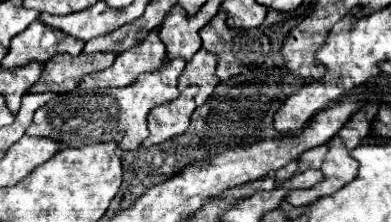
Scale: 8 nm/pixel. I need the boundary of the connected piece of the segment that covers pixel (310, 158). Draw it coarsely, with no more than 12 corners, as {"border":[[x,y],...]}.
{"border":[[328,145],[306,151],[298,159],[298,171],[320,169]]}

